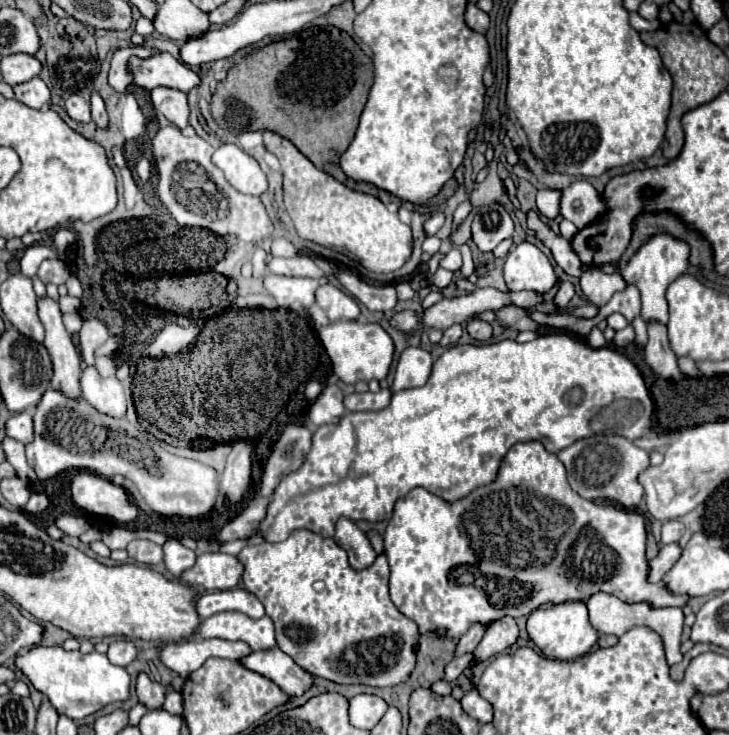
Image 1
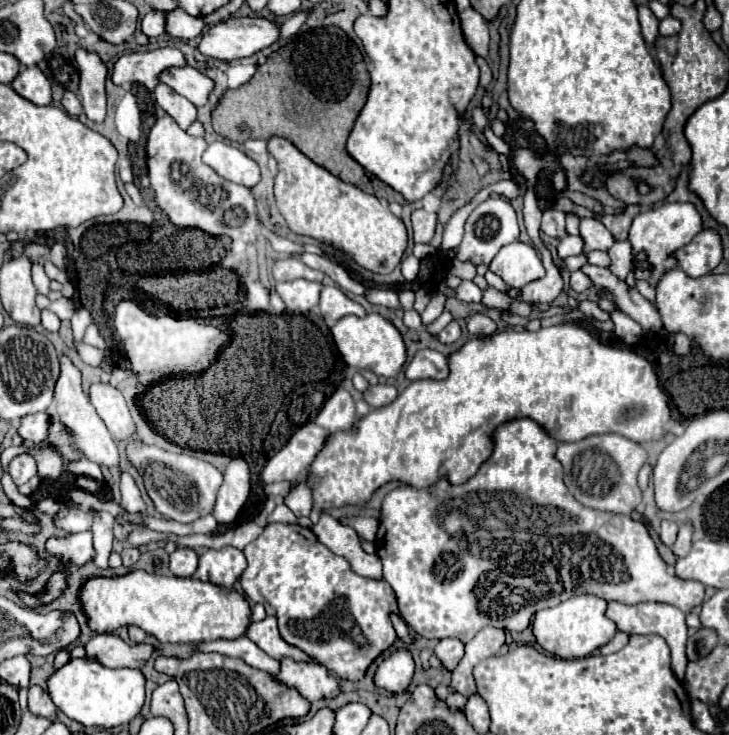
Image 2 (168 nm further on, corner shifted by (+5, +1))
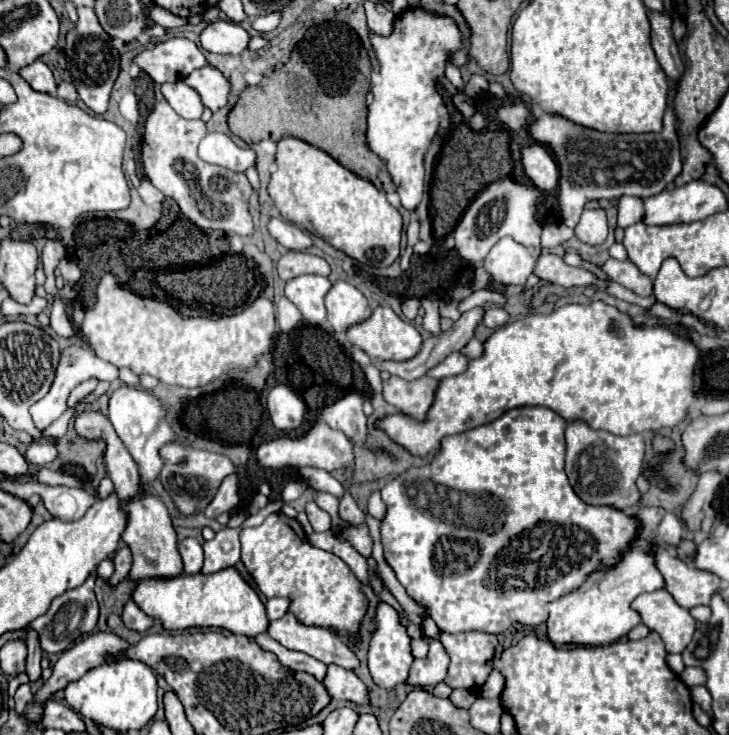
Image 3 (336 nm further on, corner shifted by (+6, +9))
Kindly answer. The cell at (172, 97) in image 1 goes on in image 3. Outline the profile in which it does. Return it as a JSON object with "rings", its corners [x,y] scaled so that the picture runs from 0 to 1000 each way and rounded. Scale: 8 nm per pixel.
{"rings":[[[236,112],[236,114],[222,114],[222,128],[230,136],[230,141],[255,163],[274,161],[280,152],[277,133],[269,122],[263,122],[258,114]]]}

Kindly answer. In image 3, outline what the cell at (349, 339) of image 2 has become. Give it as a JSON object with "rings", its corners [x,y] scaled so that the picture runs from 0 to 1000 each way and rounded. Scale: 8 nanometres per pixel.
{"rings":[[[519,416],[505,435],[483,444],[475,452],[475,457],[486,471],[497,473],[508,487],[521,487],[521,490],[546,490],[546,493],[562,490],[579,473],[576,452],[562,438],[554,438],[538,419],[527,419],[527,416]]]}

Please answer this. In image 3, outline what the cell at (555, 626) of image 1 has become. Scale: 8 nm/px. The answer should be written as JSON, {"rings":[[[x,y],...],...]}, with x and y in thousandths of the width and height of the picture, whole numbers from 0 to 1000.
{"rings":[[[894,688],[867,691],[861,699],[875,705],[875,727],[867,735],[864,746],[850,754],[850,765],[837,773],[818,776],[807,781],[801,795],[752,822],[752,868],[757,876],[801,876],[801,879],[829,879],[856,868],[872,849],[878,849],[878,835],[864,827],[867,816],[875,808],[897,805],[911,800],[911,786],[900,773],[897,740],[930,743],[936,737],[936,713],[933,707],[911,694]]]}

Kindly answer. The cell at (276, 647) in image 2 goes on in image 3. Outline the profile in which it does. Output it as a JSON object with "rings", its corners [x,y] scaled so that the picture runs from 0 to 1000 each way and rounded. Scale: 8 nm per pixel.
{"rings":[[[392,835],[390,841],[370,846],[368,863],[387,879],[420,887],[444,903],[461,903],[477,912],[488,912],[494,906],[488,887],[466,863],[439,852],[417,852],[403,835]]]}

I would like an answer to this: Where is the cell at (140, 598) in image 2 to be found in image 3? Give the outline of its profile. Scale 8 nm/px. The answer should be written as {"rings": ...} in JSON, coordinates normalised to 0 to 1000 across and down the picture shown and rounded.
{"rings":[[[310,773],[294,781],[250,781],[233,789],[195,789],[181,803],[181,816],[203,838],[219,844],[228,857],[299,852],[321,863],[348,868],[351,863],[362,863],[370,849],[354,805],[329,784],[324,773]]]}

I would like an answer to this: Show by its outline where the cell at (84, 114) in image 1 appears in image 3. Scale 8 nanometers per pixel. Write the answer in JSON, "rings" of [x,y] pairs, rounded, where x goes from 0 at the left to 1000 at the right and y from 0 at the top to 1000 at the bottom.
{"rings":[[[82,112],[82,114],[80,114],[80,133],[91,136],[91,139],[104,139],[107,125],[104,125],[104,120],[102,120],[99,114],[93,114],[93,112]]]}

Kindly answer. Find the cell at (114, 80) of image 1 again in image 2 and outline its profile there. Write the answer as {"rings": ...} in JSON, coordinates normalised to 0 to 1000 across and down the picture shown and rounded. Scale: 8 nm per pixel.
{"rings":[[[215,65],[202,71],[169,73],[155,87],[155,112],[160,117],[191,112],[202,120],[210,120],[218,109],[215,103],[235,90],[254,90],[254,79],[243,65]]]}

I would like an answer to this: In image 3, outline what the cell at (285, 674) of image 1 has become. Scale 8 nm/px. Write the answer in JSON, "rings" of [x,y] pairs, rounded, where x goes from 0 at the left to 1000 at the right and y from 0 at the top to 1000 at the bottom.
{"rings":[[[453,903],[444,933],[453,941],[453,947],[461,950],[461,952],[480,952],[480,955],[488,955],[488,958],[508,958],[508,941],[505,941],[502,931],[483,912]]]}

